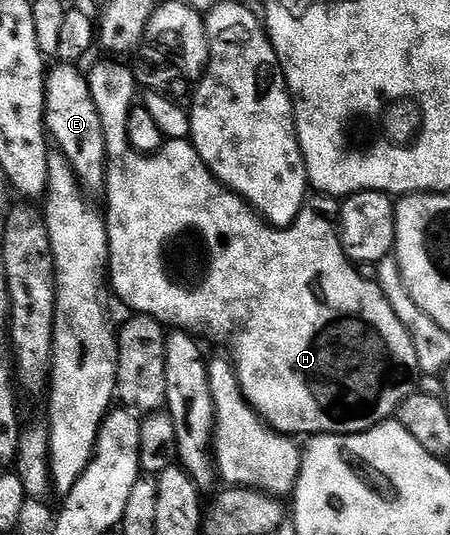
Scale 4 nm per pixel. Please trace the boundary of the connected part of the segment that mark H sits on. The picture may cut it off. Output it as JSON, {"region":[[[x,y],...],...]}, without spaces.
{"region":[[[109,123],[107,127],[109,127],[109,131],[105,135],[105,158],[107,160],[107,166],[105,169],[105,186],[103,188],[105,203],[109,206],[109,212],[106,210],[103,215],[105,226],[109,232],[109,266],[107,268],[107,275],[111,280],[111,287],[113,283],[114,289],[117,290],[118,297],[130,307],[128,310],[138,315],[150,315],[151,317],[155,317],[166,328],[192,333],[197,337],[206,335],[207,338],[214,339],[217,343],[222,343],[222,345],[230,351],[228,354],[231,356],[233,370],[237,373],[237,380],[241,386],[242,393],[245,395],[245,400],[256,409],[258,415],[260,415],[270,427],[274,427],[276,431],[281,432],[283,435],[290,437],[302,437],[301,435],[305,435],[304,437],[312,437],[314,435],[350,435],[351,433],[363,433],[367,429],[371,429],[380,423],[390,422],[390,420],[396,416],[402,401],[404,401],[408,395],[412,395],[415,390],[414,379],[418,374],[415,345],[411,341],[407,329],[403,329],[403,323],[399,321],[399,317],[395,317],[395,313],[391,310],[391,305],[387,305],[387,299],[383,297],[379,285],[372,278],[364,279],[364,277],[357,272],[360,270],[358,270],[345,255],[345,250],[343,249],[343,245],[339,238],[338,228],[334,226],[334,224],[332,227],[323,216],[316,215],[315,212],[309,211],[310,209],[302,210],[301,214],[297,216],[297,220],[293,222],[290,227],[270,227],[240,195],[237,195],[234,191],[224,187],[224,185],[209,172],[209,166],[199,157],[199,153],[193,148],[192,142],[190,142],[189,139],[170,139],[162,143],[161,148],[157,151],[145,154],[135,150],[129,143],[129,138],[127,137],[127,123]]]}

